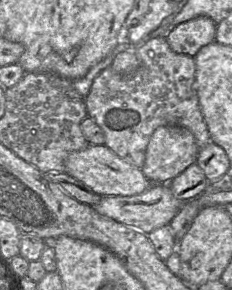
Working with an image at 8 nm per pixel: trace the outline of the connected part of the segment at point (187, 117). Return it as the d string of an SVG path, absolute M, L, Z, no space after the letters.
M165 36L136 46L137 70L122 75L111 66L106 67L93 80L85 105L88 117L103 130L105 145L120 158L141 169L150 137L160 126L187 128L199 150L212 140L195 89L194 57L172 51Z

